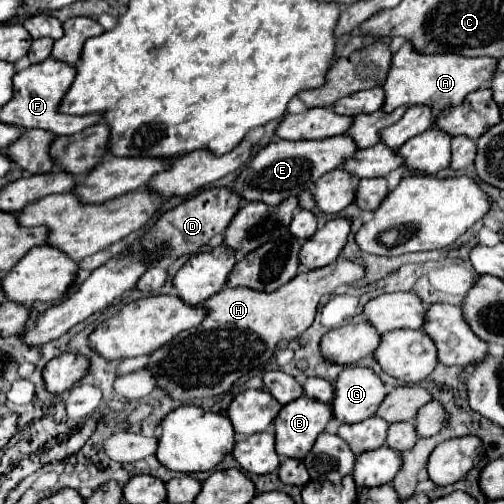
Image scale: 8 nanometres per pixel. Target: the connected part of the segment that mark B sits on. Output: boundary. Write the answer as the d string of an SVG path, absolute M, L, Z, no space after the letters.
M306 395L284 405L274 419L278 455L304 459L316 443L316 437L326 429L330 421L330 405L312 401Z

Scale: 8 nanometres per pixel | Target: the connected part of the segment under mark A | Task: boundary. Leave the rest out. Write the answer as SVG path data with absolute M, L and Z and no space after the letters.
M406 41L394 55L392 65L384 83L384 111L394 111L396 107L412 107L426 105L434 113L440 113L448 107L454 107L464 101L464 97L480 87L488 87L498 61L488 57L462 57L456 53L442 55L420 55Z

